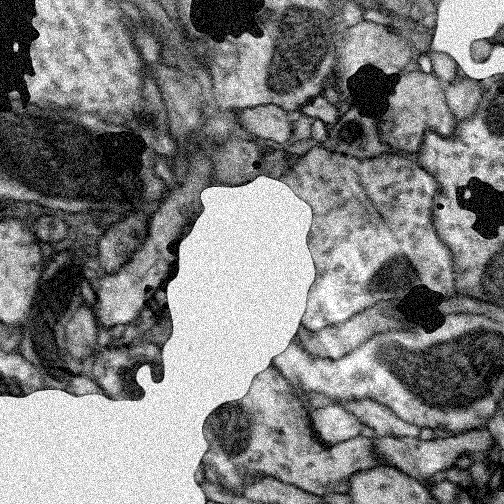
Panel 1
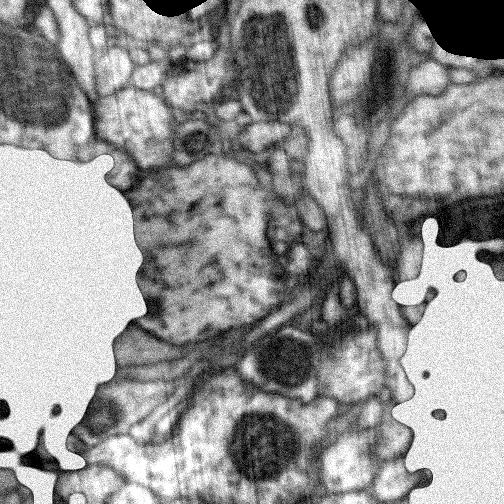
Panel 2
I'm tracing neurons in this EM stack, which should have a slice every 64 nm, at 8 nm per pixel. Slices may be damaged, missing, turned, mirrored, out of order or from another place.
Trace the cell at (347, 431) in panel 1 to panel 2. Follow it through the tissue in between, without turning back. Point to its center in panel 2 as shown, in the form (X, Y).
(165, 426)

